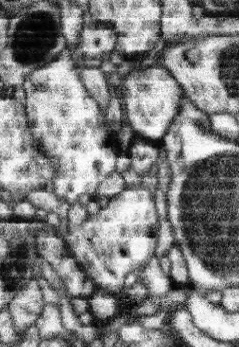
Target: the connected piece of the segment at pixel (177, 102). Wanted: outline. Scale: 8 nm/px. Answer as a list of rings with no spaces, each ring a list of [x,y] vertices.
[[[165,65],[141,67],[131,70],[120,86],[126,97],[126,110],[134,130],[146,138],[162,142],[181,112],[186,90],[179,79]]]

